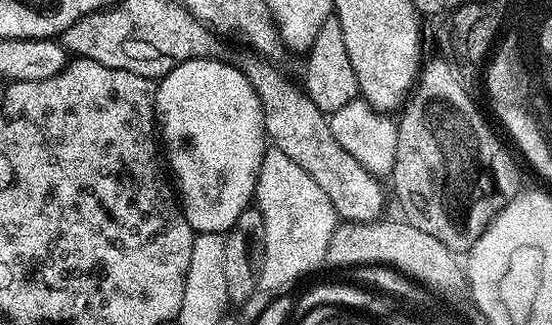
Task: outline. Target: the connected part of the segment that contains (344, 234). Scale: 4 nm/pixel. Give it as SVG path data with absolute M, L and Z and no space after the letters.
M403 220L397 222L345 222L337 225L334 236L330 236L327 265L348 266L391 266L405 277L419 283L433 295L464 294L468 288L465 267L458 259L457 251L451 250L438 236L414 228L414 224Z

